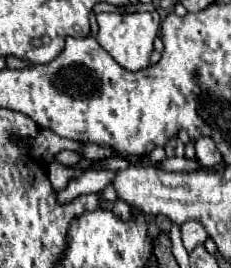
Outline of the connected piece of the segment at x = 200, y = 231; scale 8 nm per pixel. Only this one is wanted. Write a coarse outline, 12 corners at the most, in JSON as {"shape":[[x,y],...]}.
{"shape":[[197,220],[181,224],[185,250],[203,244],[209,234]]}

